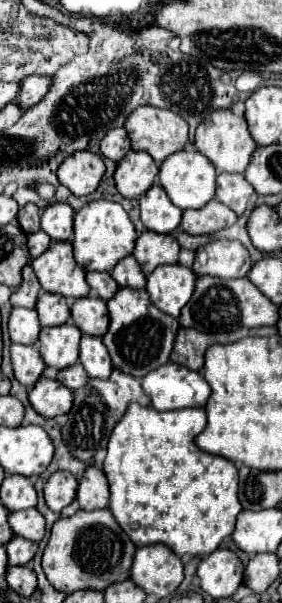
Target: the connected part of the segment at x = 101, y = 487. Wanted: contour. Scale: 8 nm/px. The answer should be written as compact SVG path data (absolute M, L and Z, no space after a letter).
M89 465L79 481L77 489L77 503L79 509L91 511L91 509L101 509L107 507L109 499L109 485L105 479L105 473L97 469L95 465Z

